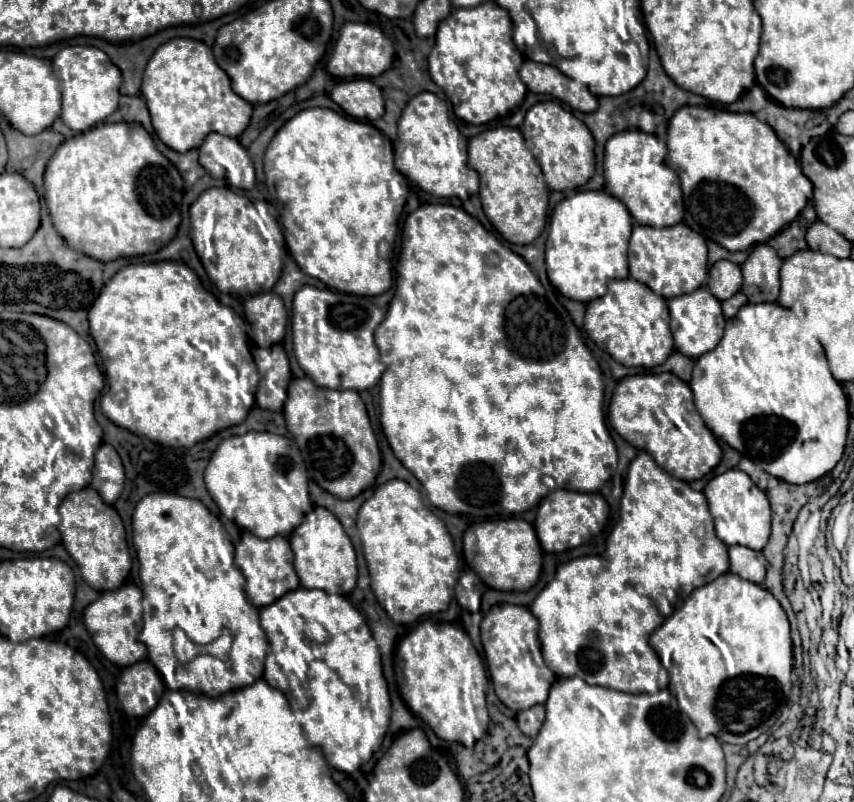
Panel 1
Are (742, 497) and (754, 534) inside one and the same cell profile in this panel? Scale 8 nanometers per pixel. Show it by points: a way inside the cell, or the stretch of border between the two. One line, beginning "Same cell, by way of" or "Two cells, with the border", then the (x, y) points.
Same cell, by way of (747, 506)

